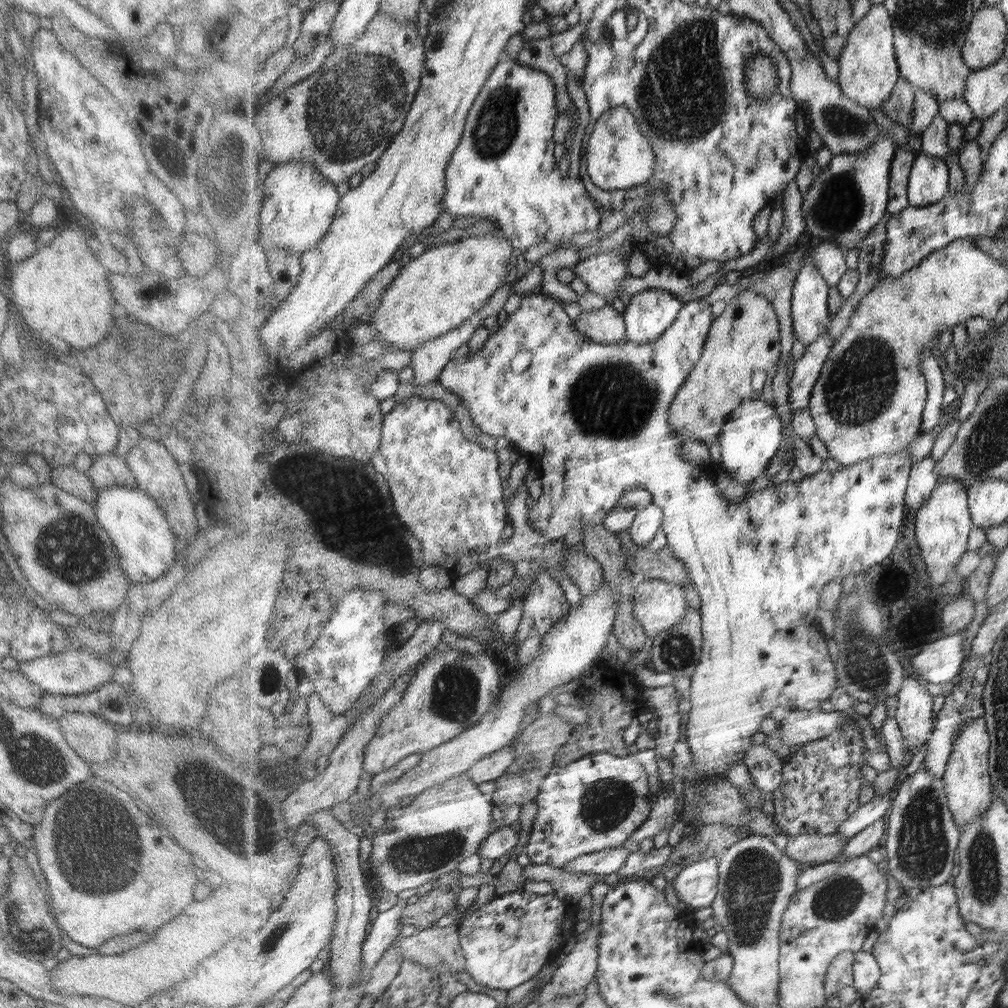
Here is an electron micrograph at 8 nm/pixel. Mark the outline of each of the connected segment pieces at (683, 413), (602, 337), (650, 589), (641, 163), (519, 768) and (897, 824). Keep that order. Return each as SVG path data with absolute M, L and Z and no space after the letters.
M745 291L730 300L726 309L711 325L711 332L705 344L702 357L689 373L685 384L675 397L671 406L671 428L683 441L689 438L706 442L711 446L722 434L731 414L745 401L760 397L761 392L755 390L753 378L757 372L763 372L774 381L778 373L779 363L783 352L782 329L779 325L779 314L773 303L763 292Z
M608 303L594 311L581 312L575 319L579 332L601 345L611 345L627 340L624 314Z
M645 578L637 586L634 613L651 639L678 626L688 606L681 585Z
M625 106L608 110L594 126L586 148L586 166L592 182L607 192L638 187L647 182L656 167L656 154L650 138L641 132L635 115Z
M551 710L549 713L539 716L529 726L525 727L515 740L515 762L501 778L497 778L497 790L493 794L493 805L499 808L513 804L526 805L536 800L541 786L545 783L551 770L556 767L556 757L563 745L571 738L571 724L561 719Z
M921 764L911 776L903 776L899 788L894 796L891 813L887 817L886 853L888 854L888 870L900 883L906 892L913 890L917 893L935 886L946 884L951 878L951 870L955 868L955 853L961 837L961 829L955 823L953 812L949 808L949 799L945 795L945 780L933 777L931 772Z

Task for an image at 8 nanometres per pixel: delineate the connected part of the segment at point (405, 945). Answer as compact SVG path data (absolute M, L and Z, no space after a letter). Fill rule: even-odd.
M457 924L444 927L417 929L410 936L399 935L396 946L404 960L414 960L427 970L437 972L467 972L467 959L460 945L460 927Z

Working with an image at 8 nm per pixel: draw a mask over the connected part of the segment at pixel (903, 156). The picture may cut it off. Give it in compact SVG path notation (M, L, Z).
M910 147L897 149L893 164L891 165L890 193L888 212L897 214L909 205L908 178L910 177L917 154Z

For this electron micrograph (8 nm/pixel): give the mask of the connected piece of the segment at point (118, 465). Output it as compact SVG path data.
M112 452L92 457L91 465L85 473L96 490L113 485L125 488L136 486L124 459Z

